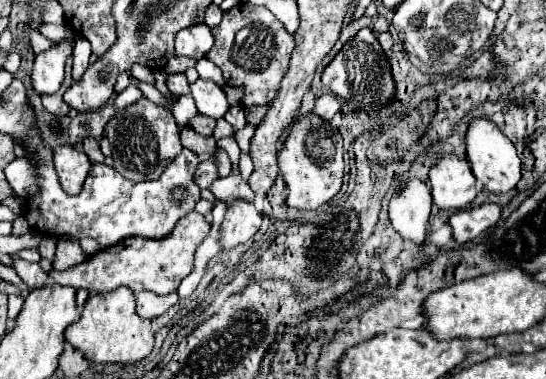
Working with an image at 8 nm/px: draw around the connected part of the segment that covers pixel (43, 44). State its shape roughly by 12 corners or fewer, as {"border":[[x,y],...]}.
{"border":[[30,30],[34,54],[54,46],[38,30]]}

